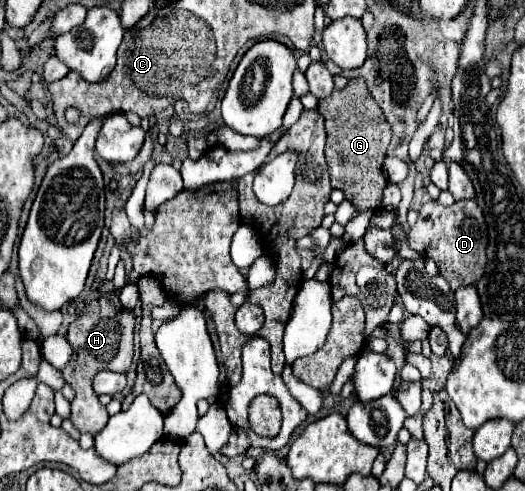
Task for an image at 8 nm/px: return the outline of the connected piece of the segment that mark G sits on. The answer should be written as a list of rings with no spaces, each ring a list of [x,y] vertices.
[[[349,79],[345,89],[335,89],[327,99],[319,101],[317,109],[325,117],[325,157],[333,189],[341,189],[359,213],[379,209],[383,189],[387,187],[387,177],[383,175],[383,159],[391,141],[391,125],[387,123],[381,107],[371,99],[365,79]]]

